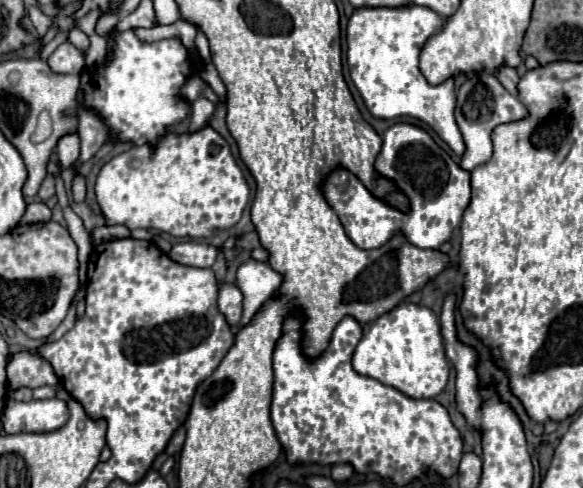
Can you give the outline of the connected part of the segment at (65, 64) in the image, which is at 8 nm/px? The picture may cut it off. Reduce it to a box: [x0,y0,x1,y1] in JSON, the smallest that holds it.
[48,43,80,73]

